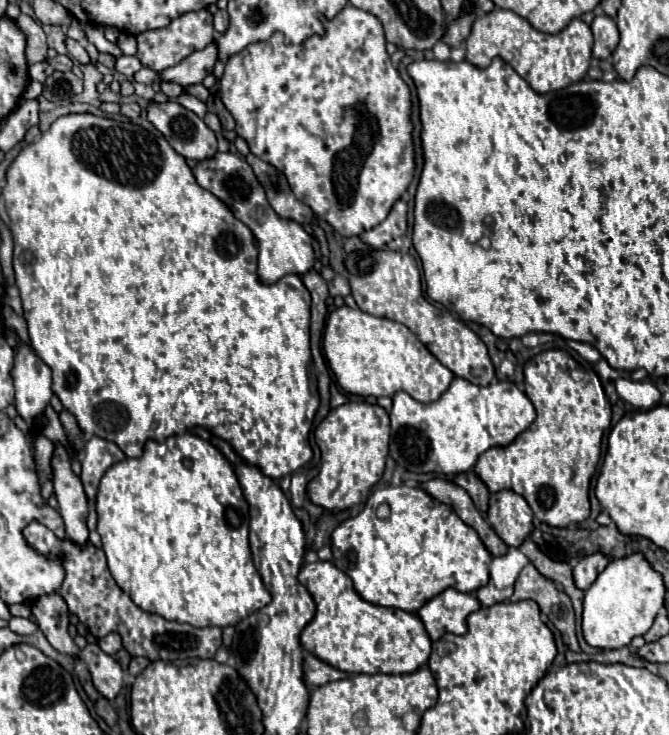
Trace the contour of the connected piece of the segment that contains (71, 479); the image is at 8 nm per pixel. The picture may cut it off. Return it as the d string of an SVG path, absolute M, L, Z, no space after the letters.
M58 446L58 458L54 458L54 494L58 498L58 512L66 522L66 536L80 546L88 542L88 502L78 476L70 470L70 458L62 446Z

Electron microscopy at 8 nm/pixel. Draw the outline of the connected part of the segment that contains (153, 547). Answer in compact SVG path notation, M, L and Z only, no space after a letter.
M182 434L182 436L170 436L164 442L148 440L144 446L142 456L138 458L126 458L122 462L116 462L106 470L106 474L100 480L98 494L96 494L96 512L98 512L98 534L102 536L102 550L108 558L108 568L118 582L118 586L132 596L132 602L140 606L146 612L160 614L166 620L174 622L186 622L198 628L204 626L234 626L248 614L264 608L270 602L270 592L266 590L258 570L254 568L252 554L250 554L250 544L248 544L248 524L250 524L250 506L244 498L244 492L240 488L238 476L234 472L234 466L224 458L224 454L212 446L210 442L202 440L196 434Z

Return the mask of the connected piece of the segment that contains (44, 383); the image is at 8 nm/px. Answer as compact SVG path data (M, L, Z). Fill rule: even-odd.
M20 344L14 360L14 388L16 388L16 410L18 414L30 422L36 416L42 416L46 406L50 404L52 378L50 368L32 352L32 348Z

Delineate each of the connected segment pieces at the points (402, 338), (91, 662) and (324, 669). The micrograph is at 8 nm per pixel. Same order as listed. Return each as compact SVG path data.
M340 306L328 316L324 354L342 390L362 398L394 396L402 390L420 402L434 402L446 392L454 378L410 328L388 318L366 314L360 308Z
M88 644L80 658L86 662L90 674L92 674L92 682L96 686L96 690L108 698L108 700L114 700L122 688L122 668L120 664L104 654L96 644Z
M306 654L304 664L306 664L306 666L304 666L304 676L306 676L308 688L322 686L322 684L334 682L334 680L340 680L340 678L348 678L346 672L340 672L340 670L332 668L330 664L318 660L318 658L312 656L312 654Z

